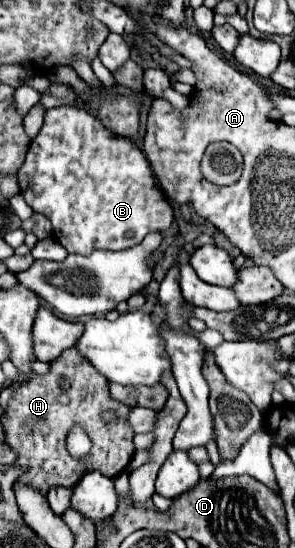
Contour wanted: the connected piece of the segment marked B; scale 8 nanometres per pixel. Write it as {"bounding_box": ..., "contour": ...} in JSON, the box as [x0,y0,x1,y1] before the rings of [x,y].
{"bounding_box":[17,106,173,256],"contour":[[[77,106],[45,112],[43,128],[31,140],[17,178],[25,202],[51,220],[53,234],[67,252],[87,256],[97,248],[125,250],[149,232],[167,230],[173,220],[173,208],[155,184],[145,154],[131,140],[109,134]]]}

